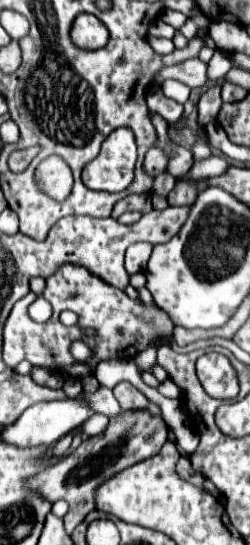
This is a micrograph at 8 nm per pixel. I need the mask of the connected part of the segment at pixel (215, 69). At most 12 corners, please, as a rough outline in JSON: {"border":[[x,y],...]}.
{"border":[[216,49],[208,63],[210,80],[225,77],[232,68],[230,55]]}

